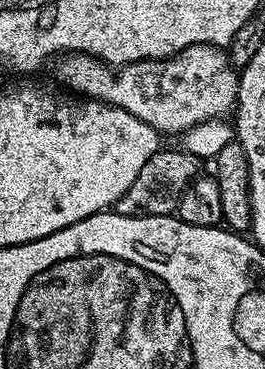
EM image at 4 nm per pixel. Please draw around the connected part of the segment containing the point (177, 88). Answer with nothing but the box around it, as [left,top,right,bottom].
[53,45,239,135]

